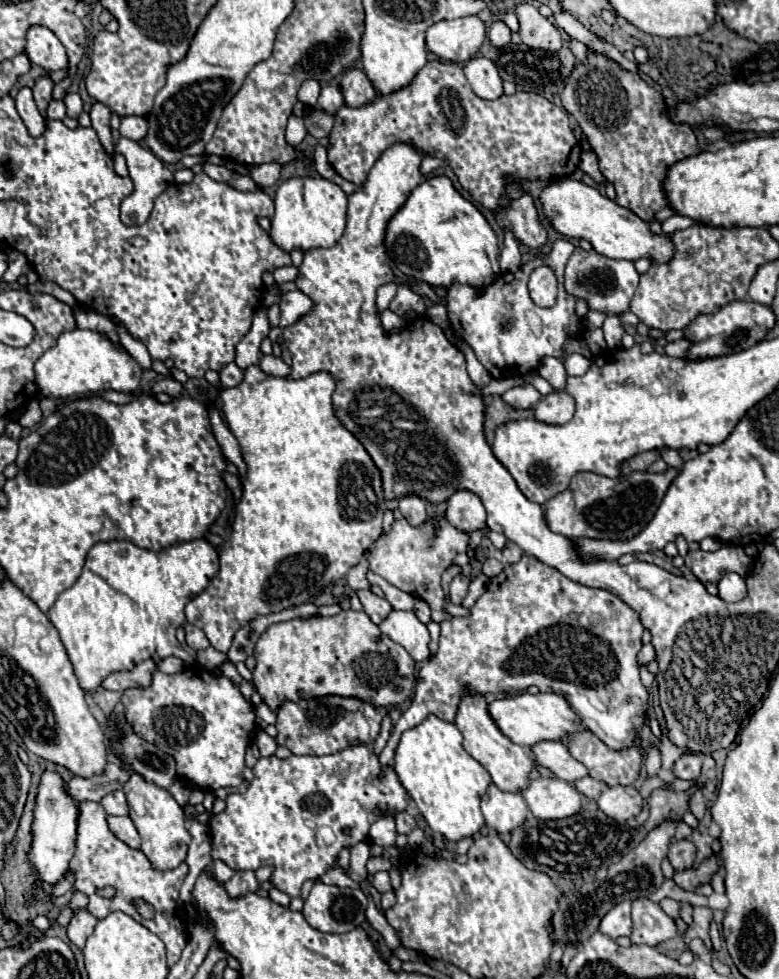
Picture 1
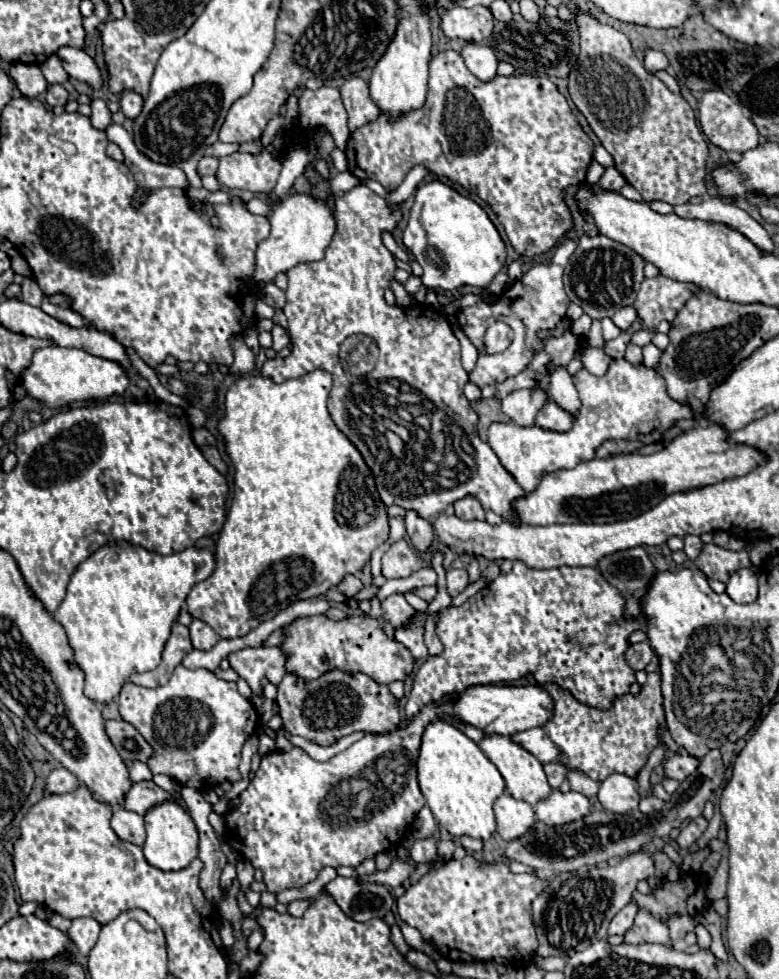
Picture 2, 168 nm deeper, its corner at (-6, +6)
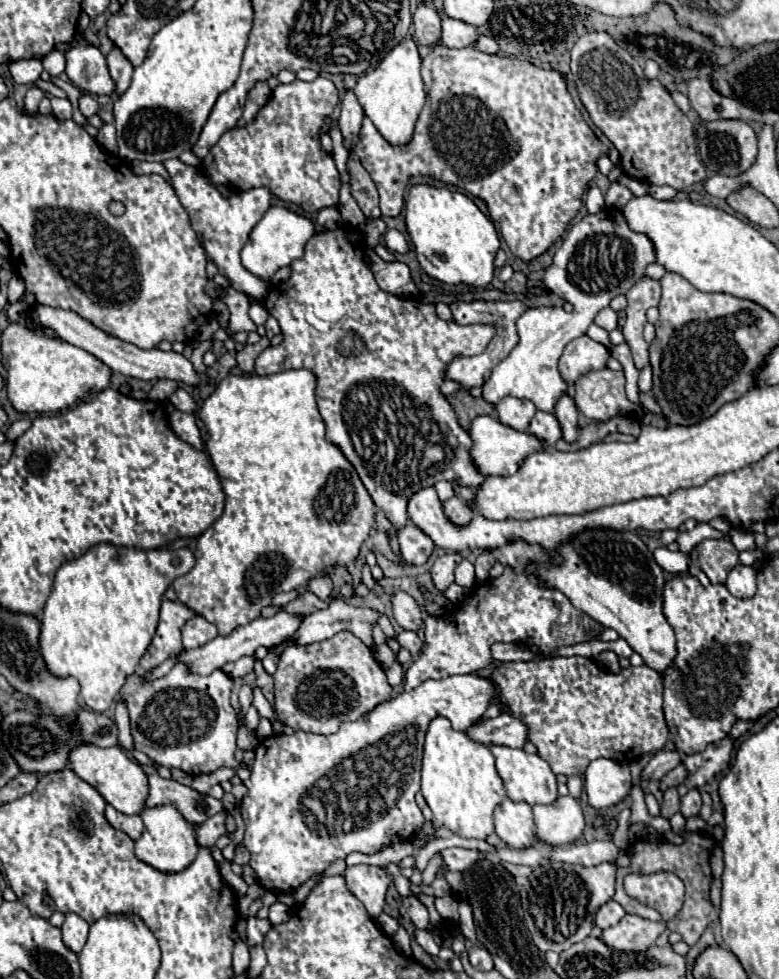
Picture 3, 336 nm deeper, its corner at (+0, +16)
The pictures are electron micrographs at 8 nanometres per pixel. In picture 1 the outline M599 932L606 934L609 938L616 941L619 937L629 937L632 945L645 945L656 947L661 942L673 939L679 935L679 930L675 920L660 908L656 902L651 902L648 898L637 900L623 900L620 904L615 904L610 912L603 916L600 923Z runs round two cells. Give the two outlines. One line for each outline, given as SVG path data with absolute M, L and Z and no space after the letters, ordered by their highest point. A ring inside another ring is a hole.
M648 898L633 900L631 907L632 933L629 940L632 945L656 947L661 942L679 935L675 920Z
M623 900L620 904L615 904L614 908L603 916L599 932L613 938L614 941L619 937L629 937L632 933L632 904L631 900Z

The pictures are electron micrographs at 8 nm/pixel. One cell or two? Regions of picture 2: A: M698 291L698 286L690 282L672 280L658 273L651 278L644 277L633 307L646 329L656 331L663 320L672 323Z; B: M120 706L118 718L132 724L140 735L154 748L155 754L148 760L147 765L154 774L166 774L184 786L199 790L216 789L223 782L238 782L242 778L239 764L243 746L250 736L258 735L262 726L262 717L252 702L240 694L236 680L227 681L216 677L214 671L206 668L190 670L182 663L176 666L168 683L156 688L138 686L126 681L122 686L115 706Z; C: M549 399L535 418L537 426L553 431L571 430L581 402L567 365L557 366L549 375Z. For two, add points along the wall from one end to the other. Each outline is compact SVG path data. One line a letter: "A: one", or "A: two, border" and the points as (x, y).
A: one
B: one
C: two, border (549, 399), (553, 399), (561, 407), (574, 415)

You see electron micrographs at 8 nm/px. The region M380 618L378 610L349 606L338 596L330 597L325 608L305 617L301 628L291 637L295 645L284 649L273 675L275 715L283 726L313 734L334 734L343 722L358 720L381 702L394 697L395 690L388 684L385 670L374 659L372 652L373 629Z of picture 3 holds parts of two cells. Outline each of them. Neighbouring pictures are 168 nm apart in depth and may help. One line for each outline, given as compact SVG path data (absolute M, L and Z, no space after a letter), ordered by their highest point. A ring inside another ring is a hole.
M338 596L330 597L323 609L305 617L291 639L295 645L307 645L330 639L341 630L353 632L369 648L374 647L373 629L381 618L378 610L349 606Z
M341 630L322 642L288 645L273 679L277 719L294 731L313 734L334 734L343 722L358 720L395 694L372 649L349 630Z

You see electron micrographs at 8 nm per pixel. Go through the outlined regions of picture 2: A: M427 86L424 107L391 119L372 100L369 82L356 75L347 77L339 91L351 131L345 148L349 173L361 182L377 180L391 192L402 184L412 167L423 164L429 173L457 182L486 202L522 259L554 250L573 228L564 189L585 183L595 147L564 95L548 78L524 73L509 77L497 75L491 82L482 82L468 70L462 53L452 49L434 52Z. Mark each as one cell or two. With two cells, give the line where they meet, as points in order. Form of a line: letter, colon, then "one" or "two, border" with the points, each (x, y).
A: two, border (382, 113), (372, 121), (368, 121), (351, 131)

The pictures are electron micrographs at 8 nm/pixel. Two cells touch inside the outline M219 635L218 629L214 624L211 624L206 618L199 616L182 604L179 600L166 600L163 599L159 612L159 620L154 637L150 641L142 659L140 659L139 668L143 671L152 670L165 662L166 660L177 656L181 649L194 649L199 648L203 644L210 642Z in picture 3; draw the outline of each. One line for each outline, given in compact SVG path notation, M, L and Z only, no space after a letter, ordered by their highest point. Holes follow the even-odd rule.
M163 599L154 637L140 659L139 668L143 671L152 670L162 662L177 656L183 649L181 629L194 616L197 616L196 612L179 600L172 602Z
M194 616L181 629L183 649L199 648L219 635L218 629L202 616Z

